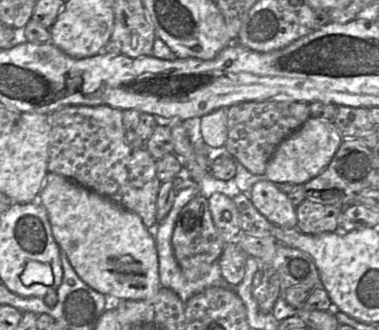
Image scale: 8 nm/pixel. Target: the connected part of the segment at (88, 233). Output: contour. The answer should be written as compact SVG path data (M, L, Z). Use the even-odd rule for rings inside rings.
M48 172L39 192L52 229L52 235L63 250L78 277L110 301L147 300L162 287L159 279L159 261L156 241L139 215L113 200L55 173Z

